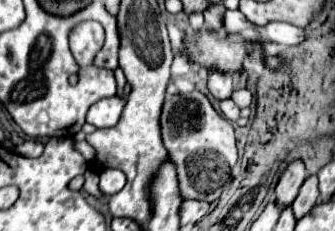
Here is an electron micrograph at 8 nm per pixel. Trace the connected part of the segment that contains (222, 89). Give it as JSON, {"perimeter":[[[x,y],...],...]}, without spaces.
{"perimeter":[[[213,71],[211,73],[211,77],[209,77],[209,91],[211,91],[211,95],[215,97],[215,99],[229,99],[231,97],[231,93],[235,91],[233,89],[233,79],[231,79],[231,75],[223,75],[223,73],[217,73],[217,71]]]}

